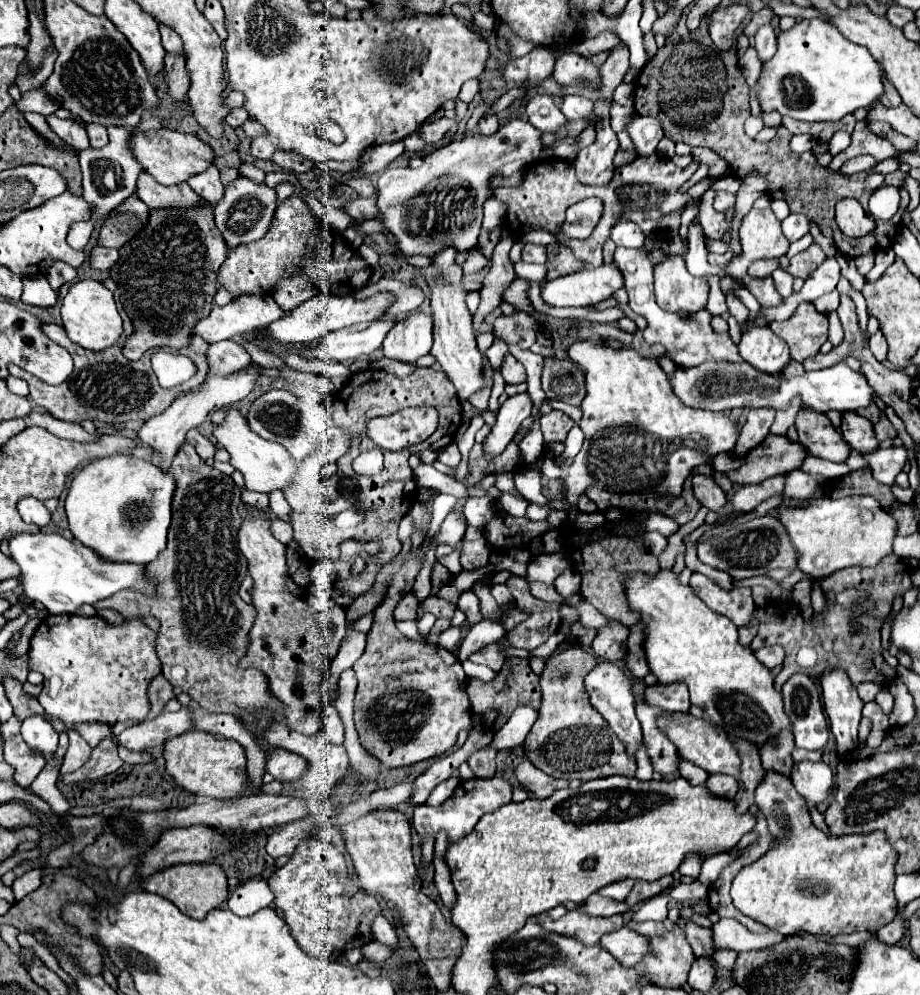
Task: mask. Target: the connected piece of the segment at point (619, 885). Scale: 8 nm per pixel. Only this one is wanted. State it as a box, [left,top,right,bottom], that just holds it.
[598,878,636,900]

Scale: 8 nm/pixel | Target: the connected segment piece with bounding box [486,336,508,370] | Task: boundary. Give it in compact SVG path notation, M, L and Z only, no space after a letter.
M494 336L494 344L488 348L486 358L492 362L492 366L494 366L494 368L498 368L498 370L500 370L502 358L504 358L506 354L508 354L508 346L506 346L500 338L496 338L496 336Z

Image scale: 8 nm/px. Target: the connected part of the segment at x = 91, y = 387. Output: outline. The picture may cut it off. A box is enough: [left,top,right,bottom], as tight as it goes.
[8,299,210,424]

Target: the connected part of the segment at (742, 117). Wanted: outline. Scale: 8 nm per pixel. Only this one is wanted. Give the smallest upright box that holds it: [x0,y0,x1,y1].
[634,10,894,258]

